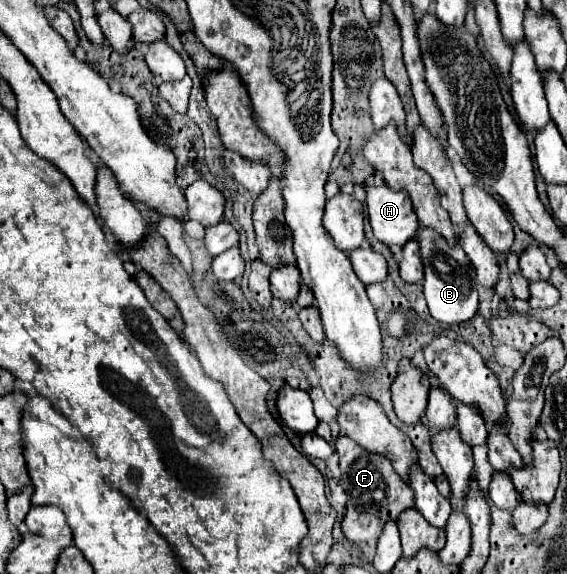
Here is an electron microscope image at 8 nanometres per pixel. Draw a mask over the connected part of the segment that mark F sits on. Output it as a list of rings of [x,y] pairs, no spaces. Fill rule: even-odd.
[[[341,437],[335,441],[335,451],[339,455],[341,469],[341,485],[347,493],[347,513],[343,517],[343,533],[351,543],[367,543],[371,539],[379,539],[381,529],[387,519],[399,521],[399,515],[413,507],[413,491],[405,481],[393,471],[391,463],[383,455],[375,455],[365,451],[361,445],[353,443],[349,437]]]

